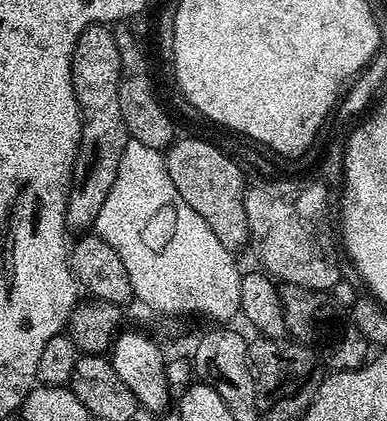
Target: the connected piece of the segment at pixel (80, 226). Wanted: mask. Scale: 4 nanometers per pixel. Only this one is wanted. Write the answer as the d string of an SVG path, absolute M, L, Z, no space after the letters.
M91 24L78 38L72 55L72 85L80 107L82 123L80 149L76 151L76 165L72 171L72 185L66 202L66 222L73 233L80 234L95 225L98 210L102 210L102 202L106 202L106 194L110 194L110 186L114 186L114 178L118 178L118 162L122 162L122 150L126 150L126 142L130 138L122 118L122 106L118 102L120 51L116 45L113 29L109 25Z

